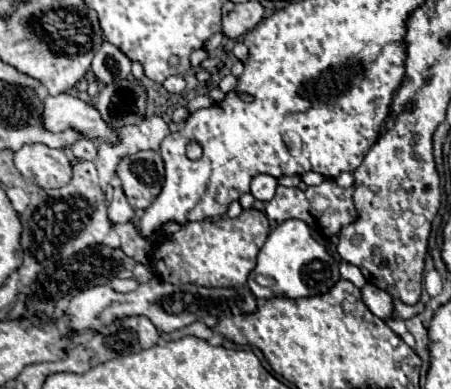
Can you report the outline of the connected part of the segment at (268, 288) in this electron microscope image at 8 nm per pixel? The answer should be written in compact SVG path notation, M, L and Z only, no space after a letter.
M287 220L279 224L267 238L257 256L257 264L247 278L247 286L259 300L273 298L309 298L329 292L339 282L339 264L327 252L321 240L315 240L305 222Z

